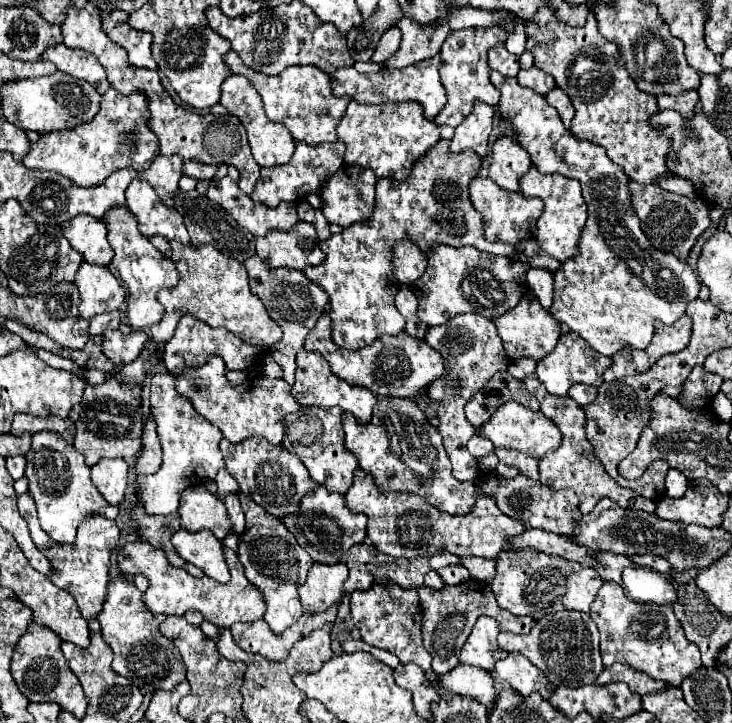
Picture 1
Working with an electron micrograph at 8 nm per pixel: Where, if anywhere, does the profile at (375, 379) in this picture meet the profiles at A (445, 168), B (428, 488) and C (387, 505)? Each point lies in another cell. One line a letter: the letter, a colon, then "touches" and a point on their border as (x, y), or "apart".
A: touches (357, 349)
B: touches (400, 397)
C: apart

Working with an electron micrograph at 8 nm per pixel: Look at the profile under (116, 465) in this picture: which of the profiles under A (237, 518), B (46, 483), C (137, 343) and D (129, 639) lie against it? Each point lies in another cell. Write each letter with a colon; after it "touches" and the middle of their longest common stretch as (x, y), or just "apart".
A: apart
B: touches (99, 491)
C: apart
D: apart

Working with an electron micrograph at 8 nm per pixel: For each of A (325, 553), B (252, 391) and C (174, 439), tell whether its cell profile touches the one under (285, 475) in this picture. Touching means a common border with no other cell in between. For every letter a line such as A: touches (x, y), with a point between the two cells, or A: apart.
A: touches (299, 503)
B: touches (249, 438)
C: touches (221, 453)

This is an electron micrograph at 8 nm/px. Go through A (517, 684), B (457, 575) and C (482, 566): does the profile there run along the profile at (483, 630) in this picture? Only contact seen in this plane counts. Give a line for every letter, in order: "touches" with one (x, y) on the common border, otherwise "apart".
A: touches (497, 661)
B: apart
C: apart

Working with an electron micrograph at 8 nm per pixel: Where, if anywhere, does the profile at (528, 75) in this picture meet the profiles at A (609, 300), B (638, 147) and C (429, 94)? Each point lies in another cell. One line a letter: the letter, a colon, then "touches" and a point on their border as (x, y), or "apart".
A: touches (528, 87)
B: touches (546, 72)
C: apart

